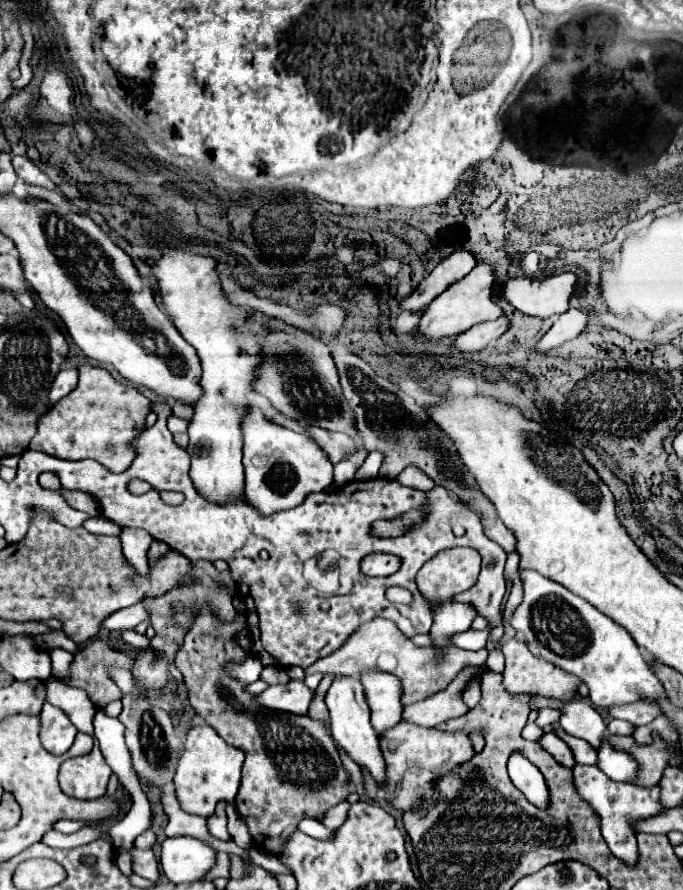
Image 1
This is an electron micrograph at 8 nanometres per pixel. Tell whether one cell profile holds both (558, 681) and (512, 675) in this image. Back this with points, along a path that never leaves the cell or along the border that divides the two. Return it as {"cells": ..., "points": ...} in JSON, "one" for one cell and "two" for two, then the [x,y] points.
{"cells":"one","points":[[511,673]]}

